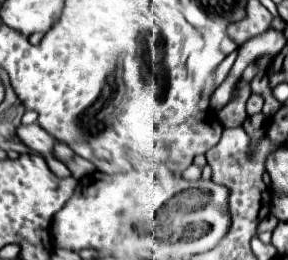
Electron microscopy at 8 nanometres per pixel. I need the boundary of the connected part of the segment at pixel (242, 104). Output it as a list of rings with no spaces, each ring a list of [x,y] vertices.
[[[239,80],[233,88],[230,102],[217,113],[217,118],[224,128],[242,126],[248,117],[246,113],[246,102],[251,94],[251,88],[247,82]]]

